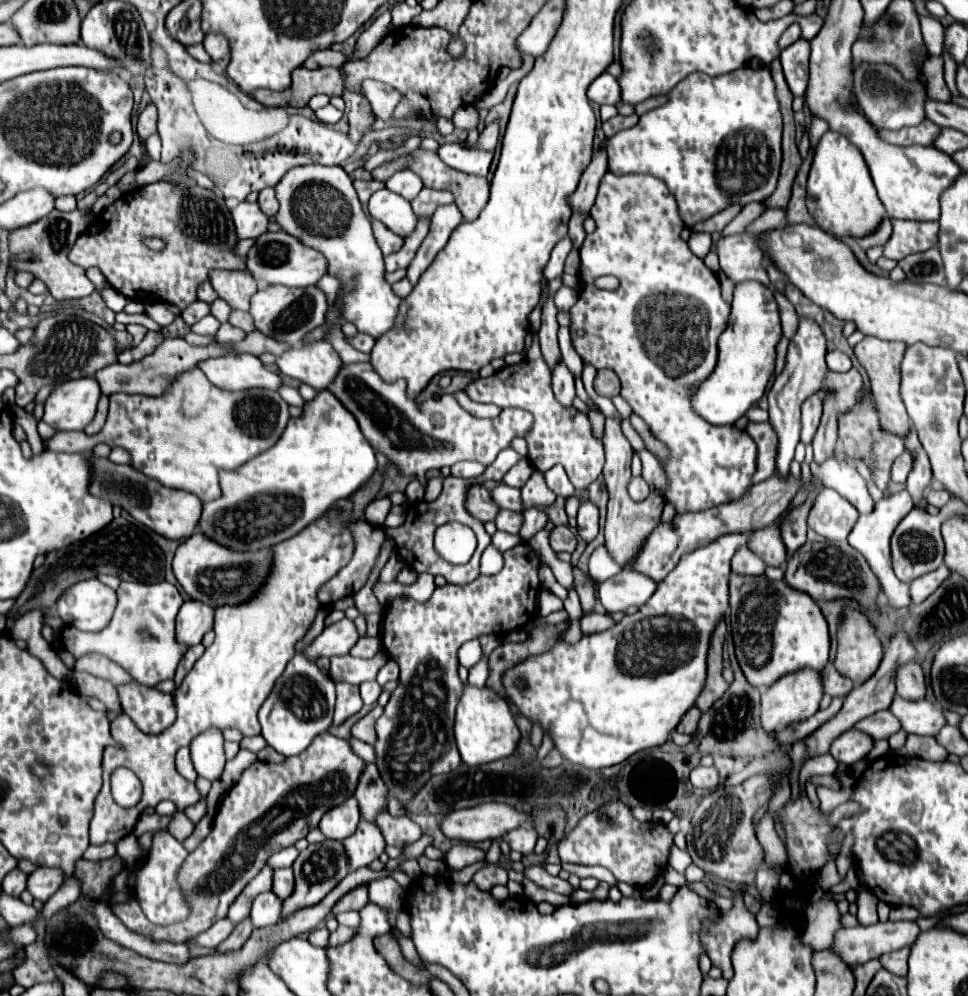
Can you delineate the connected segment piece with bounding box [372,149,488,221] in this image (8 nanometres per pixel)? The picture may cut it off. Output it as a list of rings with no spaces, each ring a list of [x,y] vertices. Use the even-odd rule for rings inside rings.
[[[416,149],[408,155],[402,155],[398,159],[392,159],[376,169],[372,169],[372,177],[374,179],[380,179],[380,181],[386,181],[390,179],[396,171],[402,171],[402,169],[410,169],[414,171],[418,177],[422,179],[422,182],[425,187],[433,188],[436,190],[446,189],[454,193],[456,197],[456,205],[464,217],[464,221],[474,221],[480,211],[484,209],[484,205],[488,203],[488,181],[486,177],[478,177],[478,175],[468,175],[468,173],[462,173],[462,171],[456,171],[452,167],[448,167],[440,157],[438,153],[434,151],[426,151],[426,149]],[[438,185],[438,187],[436,187]]]

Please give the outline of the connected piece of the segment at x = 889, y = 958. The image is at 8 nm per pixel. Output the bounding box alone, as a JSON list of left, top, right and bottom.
[880,947,910,975]

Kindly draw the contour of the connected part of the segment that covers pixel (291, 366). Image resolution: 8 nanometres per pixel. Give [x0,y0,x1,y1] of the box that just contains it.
[276,341,342,391]

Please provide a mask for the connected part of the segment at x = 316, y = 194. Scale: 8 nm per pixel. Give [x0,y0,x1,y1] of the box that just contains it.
[276,165,402,339]

